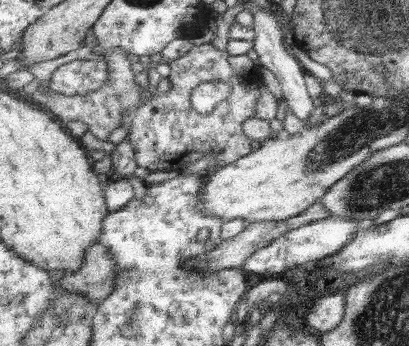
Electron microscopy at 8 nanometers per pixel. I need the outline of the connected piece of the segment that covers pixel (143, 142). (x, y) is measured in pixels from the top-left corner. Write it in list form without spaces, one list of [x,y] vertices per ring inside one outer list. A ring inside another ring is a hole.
[[[211,43],[196,45],[184,56],[171,61],[169,79],[172,89],[159,93],[147,103],[142,104],[132,115],[131,129],[128,135],[134,147],[140,167],[152,171],[176,170],[198,161],[200,157],[214,157],[214,164],[208,166],[206,174],[230,165],[254,151],[252,140],[245,135],[243,126],[248,119],[256,117],[256,102],[262,94],[262,83],[255,72],[238,75],[230,63],[229,53],[219,51]],[[224,81],[232,85],[232,95],[220,102],[210,114],[201,114],[192,106],[190,97],[194,89],[202,83]]]

